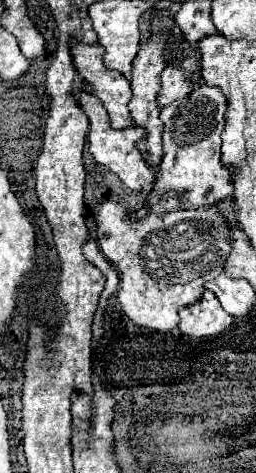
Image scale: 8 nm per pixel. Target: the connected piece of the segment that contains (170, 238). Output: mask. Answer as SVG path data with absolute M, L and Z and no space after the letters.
M231 197L205 209L185 209L151 217L147 215L145 219L135 221L127 217L121 205L111 201L101 203L97 211L97 241L99 249L119 271L121 289L117 293L117 299L125 315L141 327L165 333L173 331L179 325L179 309L197 303L205 293L205 281L219 277L225 271L225 257L229 257L233 243L229 237L229 233L233 231L231 223L237 225L237 205L233 205Z

